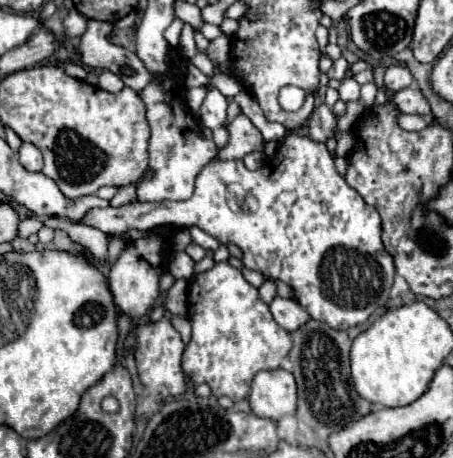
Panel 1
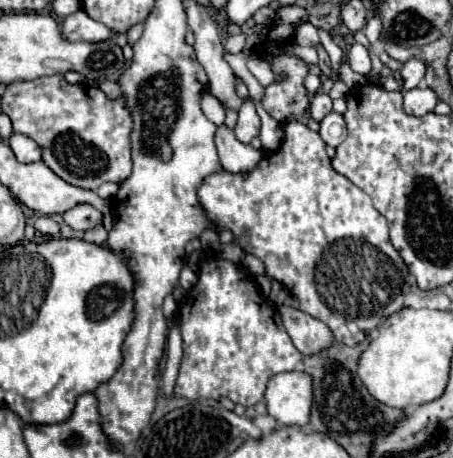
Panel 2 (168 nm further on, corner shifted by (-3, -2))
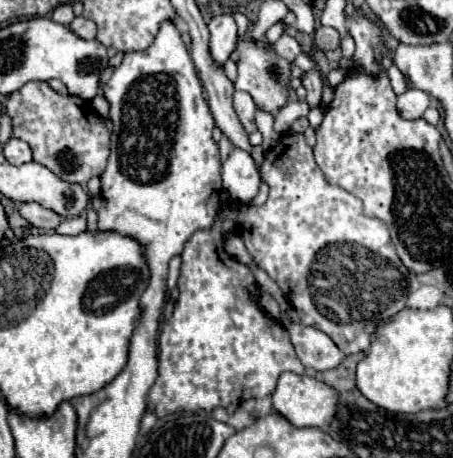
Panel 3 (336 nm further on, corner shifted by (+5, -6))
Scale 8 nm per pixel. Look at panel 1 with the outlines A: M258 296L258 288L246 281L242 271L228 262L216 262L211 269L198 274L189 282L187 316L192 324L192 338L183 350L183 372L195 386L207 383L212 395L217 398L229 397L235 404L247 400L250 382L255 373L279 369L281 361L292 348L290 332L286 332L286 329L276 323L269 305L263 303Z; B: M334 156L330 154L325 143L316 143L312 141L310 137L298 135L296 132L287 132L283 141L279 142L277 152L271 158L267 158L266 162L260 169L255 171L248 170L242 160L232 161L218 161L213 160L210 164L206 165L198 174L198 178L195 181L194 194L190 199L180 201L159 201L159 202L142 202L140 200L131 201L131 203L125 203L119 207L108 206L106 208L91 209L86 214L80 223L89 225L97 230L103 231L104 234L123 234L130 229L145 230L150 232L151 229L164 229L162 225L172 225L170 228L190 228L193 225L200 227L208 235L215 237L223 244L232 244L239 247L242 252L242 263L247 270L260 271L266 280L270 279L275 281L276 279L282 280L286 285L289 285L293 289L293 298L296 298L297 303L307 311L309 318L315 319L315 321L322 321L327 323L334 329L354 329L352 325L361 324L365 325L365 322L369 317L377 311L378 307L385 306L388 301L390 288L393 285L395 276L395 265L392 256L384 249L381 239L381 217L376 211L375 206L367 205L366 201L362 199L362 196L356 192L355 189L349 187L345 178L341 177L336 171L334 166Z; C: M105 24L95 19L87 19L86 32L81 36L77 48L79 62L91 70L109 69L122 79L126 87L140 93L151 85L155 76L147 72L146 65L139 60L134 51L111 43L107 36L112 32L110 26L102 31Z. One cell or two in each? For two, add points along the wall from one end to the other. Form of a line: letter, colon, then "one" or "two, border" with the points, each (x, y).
A: one
B: one
C: one

